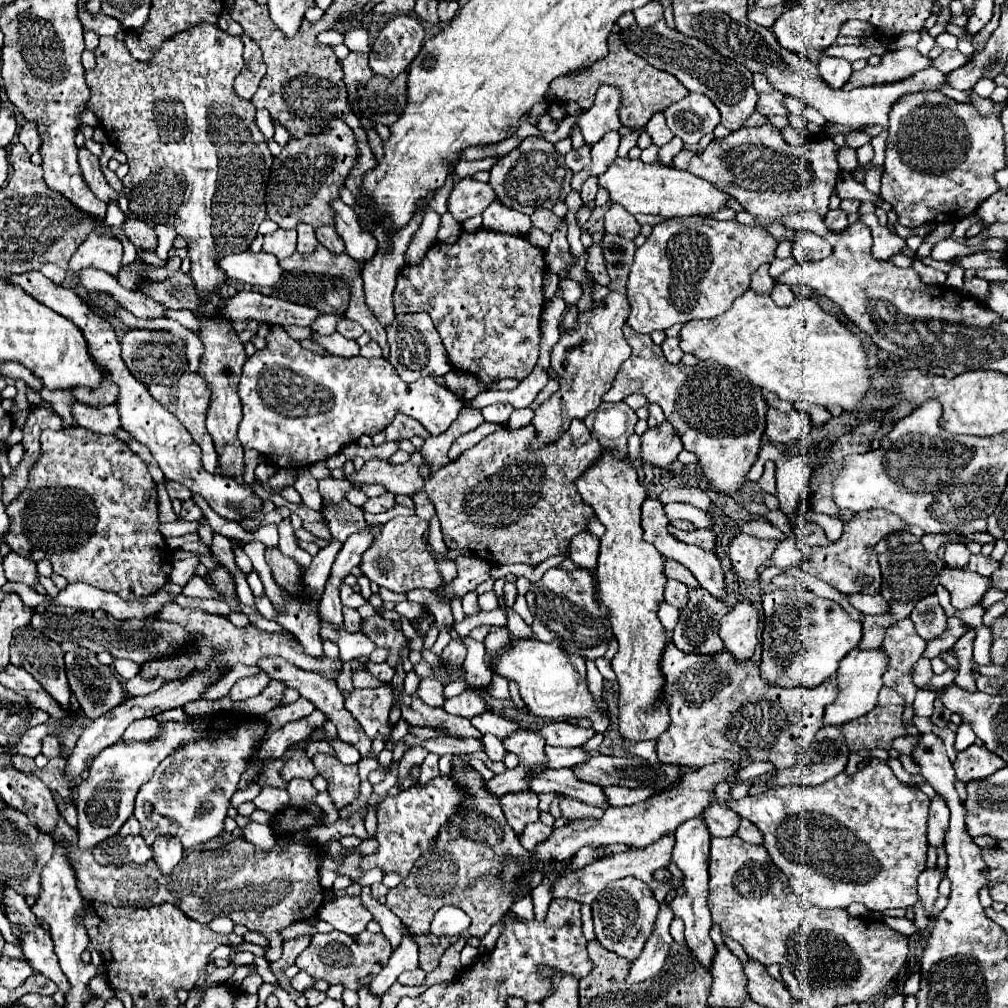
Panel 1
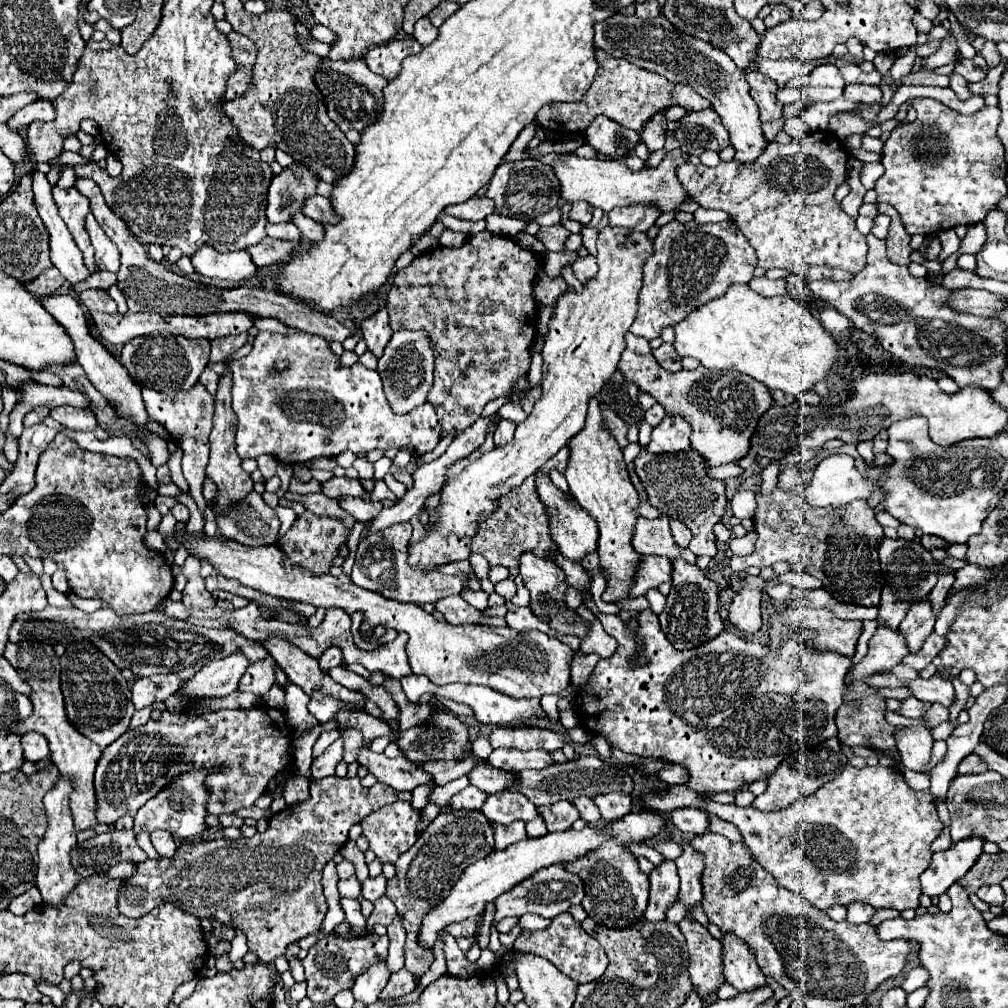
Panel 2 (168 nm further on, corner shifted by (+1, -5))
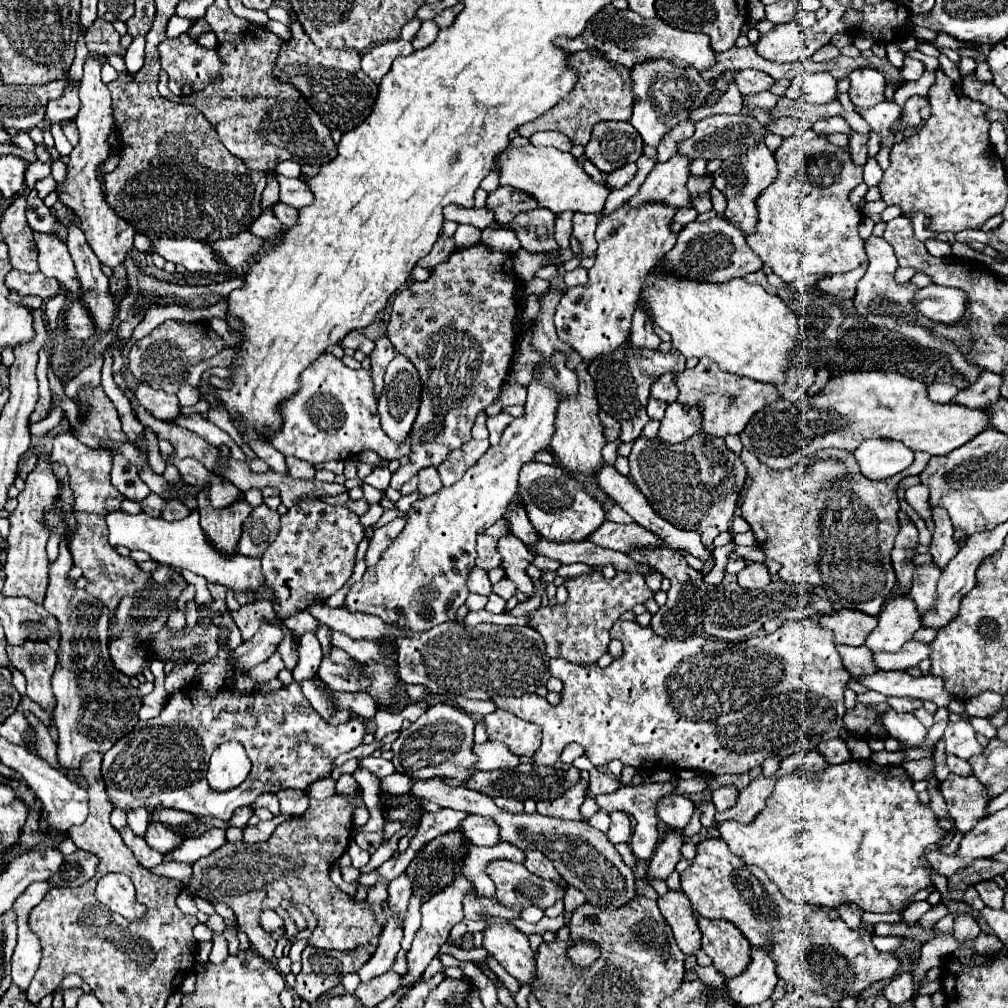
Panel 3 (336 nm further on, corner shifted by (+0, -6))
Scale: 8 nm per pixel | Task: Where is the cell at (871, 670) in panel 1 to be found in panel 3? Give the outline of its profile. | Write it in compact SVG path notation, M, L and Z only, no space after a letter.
M897 594L887 600L877 618L877 628L865 640L871 652L897 652L921 628L921 614L915 610L909 594Z

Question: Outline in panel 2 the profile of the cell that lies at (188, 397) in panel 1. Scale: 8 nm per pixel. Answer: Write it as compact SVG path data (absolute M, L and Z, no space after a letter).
M196 383L192 389L188 389L186 393L178 393L174 397L162 395L154 389L142 389L142 399L146 405L148 415L160 423L170 437L184 449L184 457L182 457L182 471L184 471L184 479L190 485L190 495L194 497L198 509L204 513L208 509L206 499L202 495L202 483L206 477L206 465L208 465L208 435L212 431L212 415L214 415L214 395L202 385Z

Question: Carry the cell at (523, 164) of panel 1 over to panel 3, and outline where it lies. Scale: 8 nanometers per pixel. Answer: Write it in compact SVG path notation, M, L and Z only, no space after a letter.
M501 186L489 194L487 208L493 210L495 222L501 224L501 222L511 222L519 212L539 208L539 204L533 198L529 198L529 194L521 194L519 190L509 186Z

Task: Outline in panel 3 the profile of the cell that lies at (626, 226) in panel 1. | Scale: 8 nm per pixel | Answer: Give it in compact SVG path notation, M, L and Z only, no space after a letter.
M675 154L667 162L657 162L645 182L639 186L637 194L629 198L631 206L639 206L643 202L659 200L667 202L675 208L691 206L687 194L687 178L689 178L689 162L691 158L683 154Z

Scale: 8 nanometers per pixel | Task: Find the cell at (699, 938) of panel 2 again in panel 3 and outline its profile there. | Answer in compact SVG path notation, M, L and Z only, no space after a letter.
M669 890L665 896L657 898L659 910L663 912L667 924L673 930L677 946L681 952L691 954L701 948L701 930L693 916L689 898L681 890Z

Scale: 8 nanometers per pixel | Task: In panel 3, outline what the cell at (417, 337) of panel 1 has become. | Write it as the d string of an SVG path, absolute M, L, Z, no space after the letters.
M397 354L385 372L385 386L379 398L379 416L381 416L381 426L383 432L387 436L391 436L393 442L403 442L403 438L407 438L411 424L415 422L417 410L419 410L419 398L421 398L421 380L419 380L419 372L415 370L415 366L411 366L411 362Z

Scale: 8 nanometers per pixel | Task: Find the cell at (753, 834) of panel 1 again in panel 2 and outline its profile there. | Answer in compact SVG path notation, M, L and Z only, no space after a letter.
M710 815L710 825L712 825L710 827L712 833L720 833L720 835L728 837L730 841L744 841L738 827L734 827L732 823L728 823L728 821L724 821L724 819L716 817L716 815Z

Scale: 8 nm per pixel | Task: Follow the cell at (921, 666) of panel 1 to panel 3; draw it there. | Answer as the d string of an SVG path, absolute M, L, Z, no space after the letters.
M837 646L837 652L843 660L843 668L853 678L861 678L861 676L869 676L877 672L877 668L873 666L873 654L867 650L867 646L861 646L861 648Z

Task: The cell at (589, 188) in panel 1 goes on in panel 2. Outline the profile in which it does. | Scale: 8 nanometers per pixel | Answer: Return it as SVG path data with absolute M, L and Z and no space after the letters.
M578 201L572 205L572 211L570 211L570 219L574 221L580 221L580 223L588 223L592 219L592 211L594 207L586 201Z

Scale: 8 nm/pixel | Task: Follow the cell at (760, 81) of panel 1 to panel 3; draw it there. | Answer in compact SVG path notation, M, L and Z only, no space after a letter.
M737 70L735 82L741 94L757 94L769 90L775 80L771 80L769 74L763 74L759 70Z

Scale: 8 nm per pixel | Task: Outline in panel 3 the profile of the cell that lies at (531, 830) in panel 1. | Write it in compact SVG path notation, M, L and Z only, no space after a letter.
M467 816L459 822L459 832L477 846L495 846L499 842L499 826L487 816Z

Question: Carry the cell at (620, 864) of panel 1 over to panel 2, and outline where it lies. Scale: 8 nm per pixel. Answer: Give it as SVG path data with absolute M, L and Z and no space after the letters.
M550 865L550 869L542 869L540 873L536 873L528 879L524 879L522 883L518 883L512 891L500 895L494 901L494 905L496 905L494 919L500 921L504 917L510 917L510 915L520 917L524 913L536 913L540 917L552 919L558 913L568 911L570 905L580 905L582 897L584 897L584 881L578 875L566 871L562 865Z

